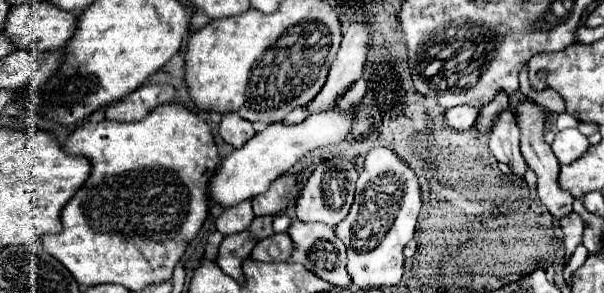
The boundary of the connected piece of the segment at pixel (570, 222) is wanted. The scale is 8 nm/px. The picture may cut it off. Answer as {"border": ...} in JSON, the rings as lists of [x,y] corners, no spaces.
{"border":[[[572,213],[570,217],[560,219],[560,227],[564,231],[564,245],[566,245],[566,259],[574,253],[574,249],[582,243],[582,231],[584,231],[584,221],[580,215]]]}

